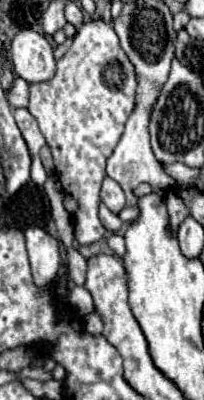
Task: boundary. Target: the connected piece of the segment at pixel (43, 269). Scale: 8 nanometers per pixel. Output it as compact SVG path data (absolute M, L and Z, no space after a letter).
M28 227L24 231L30 267L32 267L32 279L36 287L46 287L54 281L60 265L60 253L58 253L58 241L48 235L48 231L40 227Z

